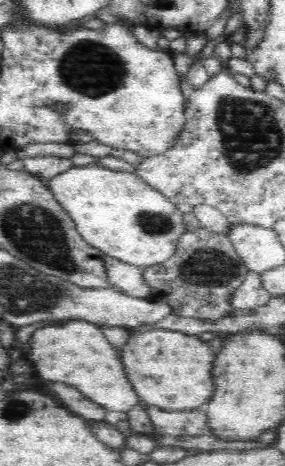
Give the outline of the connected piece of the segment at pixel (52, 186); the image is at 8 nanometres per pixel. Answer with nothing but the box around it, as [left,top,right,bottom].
[44,163,187,269]

